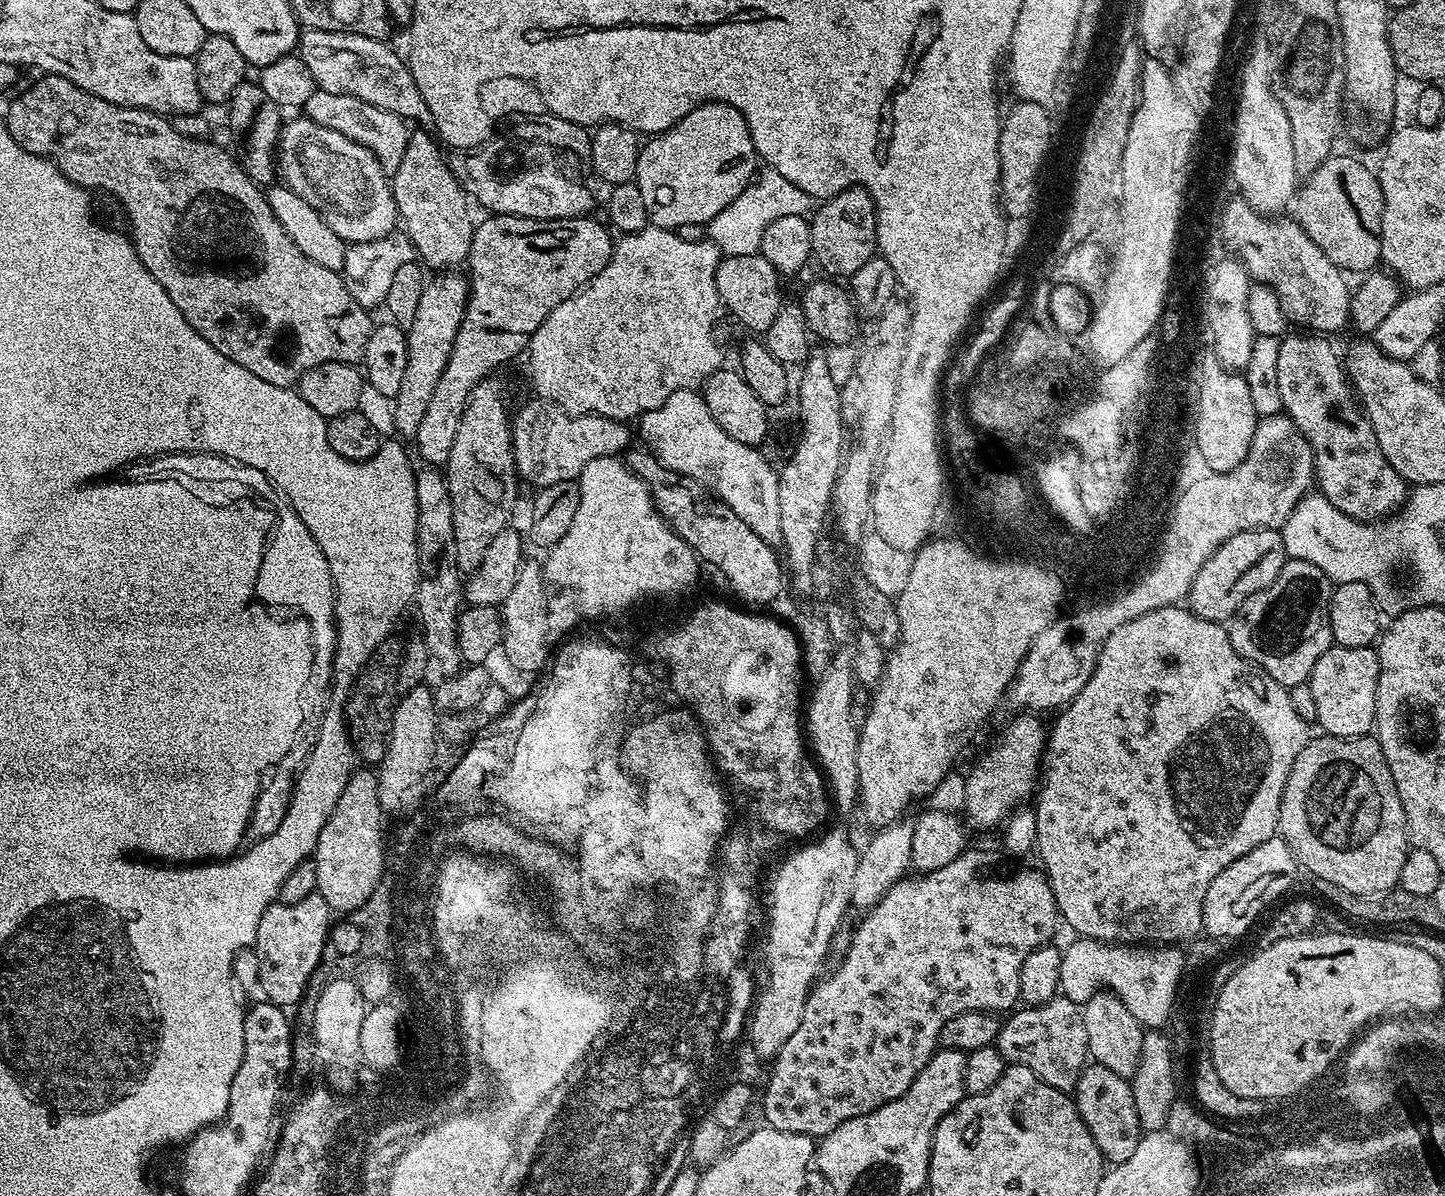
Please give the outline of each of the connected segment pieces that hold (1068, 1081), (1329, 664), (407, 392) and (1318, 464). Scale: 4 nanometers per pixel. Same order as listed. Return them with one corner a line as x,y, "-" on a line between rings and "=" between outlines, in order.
1058,994
1045,1004
1021,1007
1008,1018
1008,1021
1003,1021
994,1045
1003,1054
1005,1061
1008,1064
1026,1066
1034,1070
1034,1074
1042,1078
1042,1082
1071,1093
1090,1060
1081,1005
=
1333,646
1314,662
1314,670
1308,678
1310,690
1314,690
1314,703
1318,709
1315,718
1323,731
1330,736
1366,736
1373,731
1376,722
1376,695
1380,663
1376,648
1341,648
=
448,270
436,281
425,283
422,299
418,302
418,314
414,314
414,322
406,330
408,338
408,365
406,375
402,378
402,386
391,401
392,424
400,436
414,438
418,434
418,426
422,426
422,417
426,414
426,406
430,406
430,398
434,395
434,386
438,386
438,378
442,378
442,370
446,370
446,362
454,350
454,338
458,338
458,326
464,317
468,305
470,281
467,275
459,271
=
1304,334
1308,336
1290,336
1285,335
1280,340
1278,346
1278,394
1282,394
1282,402
1284,403
1283,411
1292,419
1294,426
1298,426
1298,430
1306,438
1306,442
1310,442
1312,453
1314,454
1314,466
1316,467
1315,487
1321,496
1325,496
1330,502
1334,502
1334,506
1338,506
1338,510
1342,510
1342,514
1354,517
1355,520
1374,521
1383,517
1392,515
1407,501
1410,485
1399,474
1398,470
1394,470
1394,466
1390,466
1390,462
1386,462
1386,454
1382,454
1382,446
1378,446
1378,438
1374,434
1374,430
1370,426
1367,416
1364,415
1361,405
1358,403
1357,397
1354,395
1354,389
1346,375
1345,365
1336,357
1336,352
1332,349
1331,339
1325,338
1320,334

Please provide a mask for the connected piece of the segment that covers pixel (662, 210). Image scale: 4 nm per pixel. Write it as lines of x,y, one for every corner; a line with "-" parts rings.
700,104
686,118
679,120
665,132
655,133
640,146
635,184
642,192
649,225
669,230
688,230
691,224
707,226
721,210
726,210
742,190
751,184
757,175
758,157
750,138
746,118
729,104

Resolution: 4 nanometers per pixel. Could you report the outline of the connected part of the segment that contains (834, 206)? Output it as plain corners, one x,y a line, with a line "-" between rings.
848,188
823,201
810,217
812,256
832,278
851,278
870,258
877,255
876,203
865,188

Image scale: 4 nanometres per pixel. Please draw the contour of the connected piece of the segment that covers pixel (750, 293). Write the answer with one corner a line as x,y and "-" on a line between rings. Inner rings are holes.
760,253
723,257
717,267
715,284
723,307
754,334
767,333
784,304
781,273

